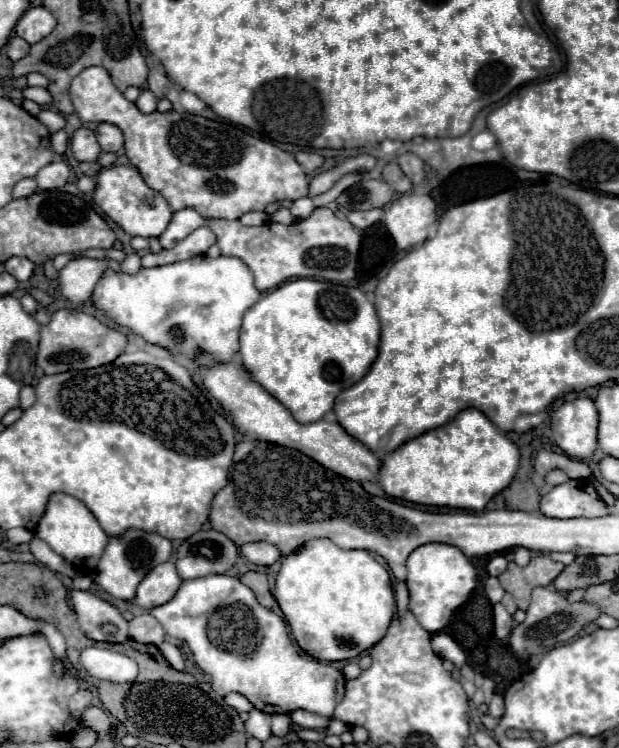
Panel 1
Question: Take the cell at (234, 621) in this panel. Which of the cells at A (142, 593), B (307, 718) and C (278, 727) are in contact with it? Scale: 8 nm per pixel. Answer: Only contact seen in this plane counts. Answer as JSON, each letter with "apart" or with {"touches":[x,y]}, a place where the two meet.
{"A":{"touches":[169,599]},"B":{"touches":[306,711]},"C":{"touches":[280,713]}}

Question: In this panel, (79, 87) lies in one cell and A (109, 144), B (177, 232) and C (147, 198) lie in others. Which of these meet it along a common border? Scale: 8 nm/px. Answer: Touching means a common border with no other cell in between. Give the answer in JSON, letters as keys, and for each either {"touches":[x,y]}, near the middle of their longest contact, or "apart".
{"A":{"touches":[122,133]},"B":{"touches":[192,209]},"C":{"touches":[151,187]}}

